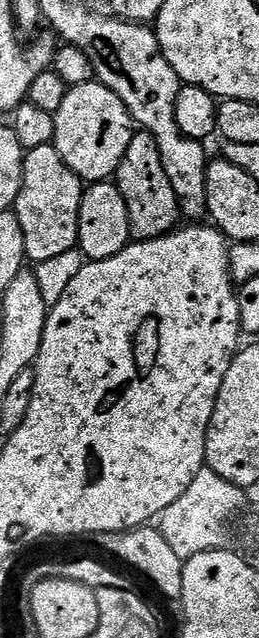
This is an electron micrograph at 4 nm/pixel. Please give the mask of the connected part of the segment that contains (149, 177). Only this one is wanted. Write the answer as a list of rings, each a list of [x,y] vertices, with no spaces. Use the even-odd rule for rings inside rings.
[[[142,131],[132,132],[129,151],[125,151],[125,159],[121,159],[113,180],[125,199],[125,207],[129,207],[129,223],[134,240],[164,237],[180,224],[177,195],[173,195],[173,186],[169,183],[169,175],[165,175],[161,151],[157,151],[157,139],[153,139],[153,135]]]

